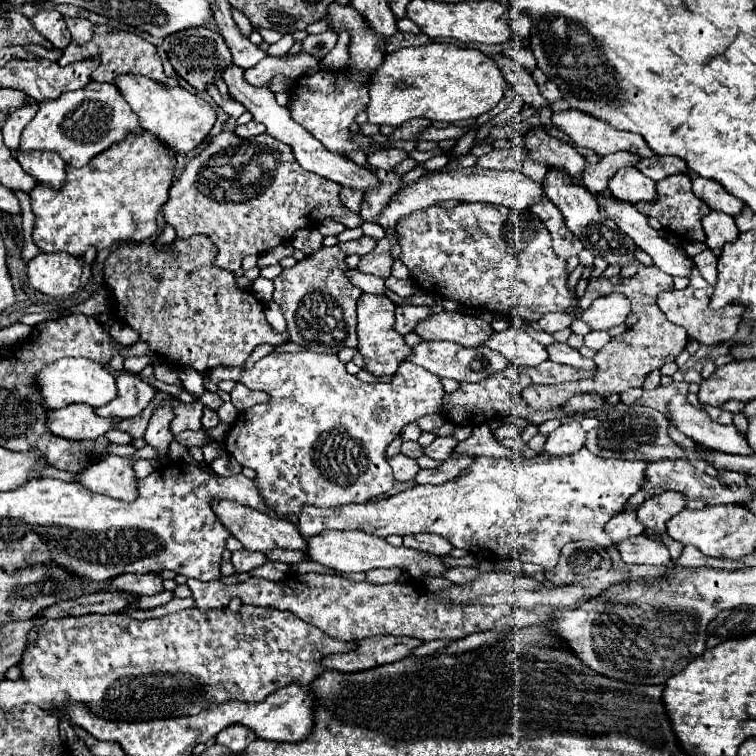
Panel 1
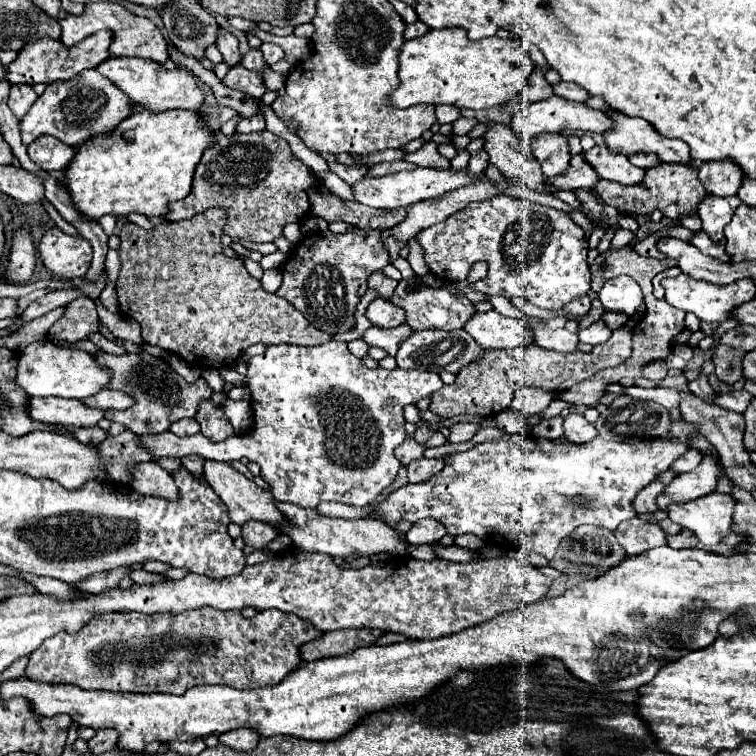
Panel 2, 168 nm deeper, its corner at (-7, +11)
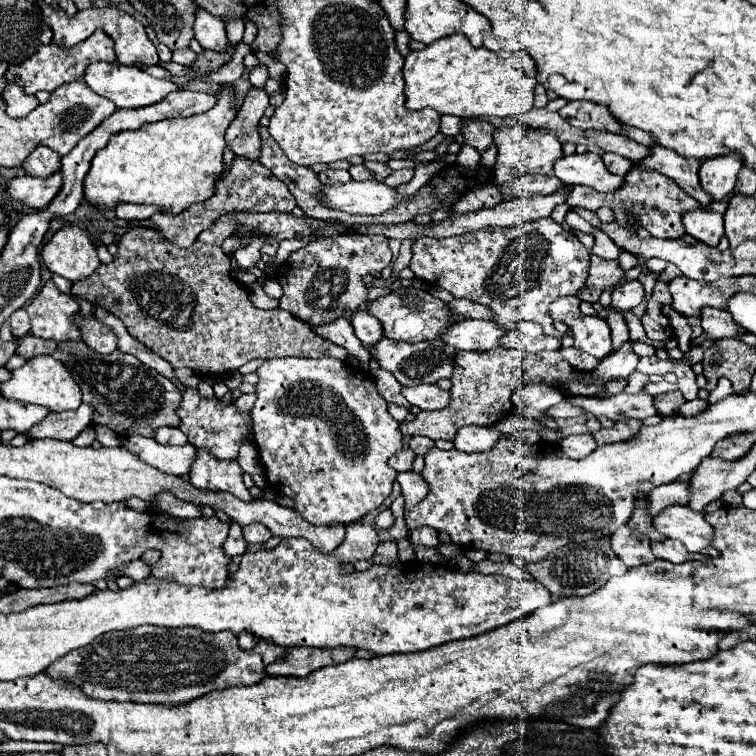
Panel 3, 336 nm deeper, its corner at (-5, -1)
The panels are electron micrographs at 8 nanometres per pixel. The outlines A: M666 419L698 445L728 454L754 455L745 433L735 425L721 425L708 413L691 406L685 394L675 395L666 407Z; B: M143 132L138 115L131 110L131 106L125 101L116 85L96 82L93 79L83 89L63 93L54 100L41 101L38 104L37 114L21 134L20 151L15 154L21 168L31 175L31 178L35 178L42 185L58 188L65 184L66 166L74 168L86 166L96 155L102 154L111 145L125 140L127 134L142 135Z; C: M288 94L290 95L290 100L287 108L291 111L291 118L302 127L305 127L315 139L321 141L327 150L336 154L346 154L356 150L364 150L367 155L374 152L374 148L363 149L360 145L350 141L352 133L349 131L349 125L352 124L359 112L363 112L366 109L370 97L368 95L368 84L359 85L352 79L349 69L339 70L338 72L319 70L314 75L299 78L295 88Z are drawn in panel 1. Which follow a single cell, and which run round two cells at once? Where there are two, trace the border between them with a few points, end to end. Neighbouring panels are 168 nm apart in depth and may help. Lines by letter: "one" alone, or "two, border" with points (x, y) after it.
A: one
B: two, border (20, 150), (51, 150), (66, 165)
C: one

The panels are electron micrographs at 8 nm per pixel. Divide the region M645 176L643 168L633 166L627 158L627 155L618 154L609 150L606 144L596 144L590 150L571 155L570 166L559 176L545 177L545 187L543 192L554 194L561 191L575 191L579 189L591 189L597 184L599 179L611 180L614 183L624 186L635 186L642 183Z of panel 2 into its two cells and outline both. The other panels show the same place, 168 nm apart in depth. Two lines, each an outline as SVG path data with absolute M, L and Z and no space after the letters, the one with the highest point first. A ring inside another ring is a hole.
M596 144L590 150L582 151L581 155L594 168L599 179L611 180L624 186L635 186L642 183L645 176L643 168L633 166L627 155L609 150L606 144Z
M581 153L571 155L570 166L559 176L545 177L545 187L543 192L554 194L561 191L575 191L579 189L591 189L597 184L599 176L586 163Z

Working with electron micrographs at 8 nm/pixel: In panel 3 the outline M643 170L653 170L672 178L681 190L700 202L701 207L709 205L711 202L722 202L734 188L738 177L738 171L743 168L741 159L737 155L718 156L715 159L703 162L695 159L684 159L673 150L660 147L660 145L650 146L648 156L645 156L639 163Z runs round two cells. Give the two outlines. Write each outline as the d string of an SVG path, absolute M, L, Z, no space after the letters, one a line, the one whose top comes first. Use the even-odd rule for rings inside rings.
M660 145L650 146L648 156L645 156L639 163L643 170L653 170L672 178L681 190L700 202L701 207L705 207L713 202L712 197L702 189L698 171L701 161L695 159L684 159L673 150L660 147Z
M737 155L705 160L698 171L701 187L713 201L722 202L734 190L738 171L742 168L743 164Z

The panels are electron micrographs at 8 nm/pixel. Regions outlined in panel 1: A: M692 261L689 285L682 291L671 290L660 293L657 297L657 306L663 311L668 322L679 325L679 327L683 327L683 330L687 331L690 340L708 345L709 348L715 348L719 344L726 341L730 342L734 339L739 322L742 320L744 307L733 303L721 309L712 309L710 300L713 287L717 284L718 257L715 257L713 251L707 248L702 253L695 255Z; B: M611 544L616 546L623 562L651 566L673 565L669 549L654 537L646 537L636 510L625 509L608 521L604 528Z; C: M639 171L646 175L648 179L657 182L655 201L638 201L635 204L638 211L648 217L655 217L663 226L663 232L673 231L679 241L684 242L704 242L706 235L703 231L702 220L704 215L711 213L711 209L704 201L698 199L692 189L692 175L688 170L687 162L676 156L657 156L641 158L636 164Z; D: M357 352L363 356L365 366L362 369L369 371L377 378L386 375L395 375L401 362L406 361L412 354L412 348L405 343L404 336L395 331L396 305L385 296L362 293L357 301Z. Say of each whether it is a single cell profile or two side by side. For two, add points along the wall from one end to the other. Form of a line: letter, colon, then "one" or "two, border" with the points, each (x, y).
A: two, border (693, 263), (699, 273), (712, 287)
B: two, border (643, 534), (623, 539), (615, 545)
C: two, border (690, 174), (687, 172), (677, 172), (657, 182)
D: one

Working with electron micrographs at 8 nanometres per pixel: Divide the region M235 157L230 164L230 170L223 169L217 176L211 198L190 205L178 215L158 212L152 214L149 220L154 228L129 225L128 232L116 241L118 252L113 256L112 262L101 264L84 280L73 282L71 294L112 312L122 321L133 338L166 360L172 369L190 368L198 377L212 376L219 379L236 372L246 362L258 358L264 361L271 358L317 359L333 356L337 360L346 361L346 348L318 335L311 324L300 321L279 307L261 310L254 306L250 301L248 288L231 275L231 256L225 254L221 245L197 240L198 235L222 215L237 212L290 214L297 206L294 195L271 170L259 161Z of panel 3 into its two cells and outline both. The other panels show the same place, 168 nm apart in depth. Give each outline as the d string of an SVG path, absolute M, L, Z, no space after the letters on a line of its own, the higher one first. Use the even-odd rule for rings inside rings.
M240 156L235 157L230 164L230 170L223 169L217 176L211 198L190 205L187 210L178 215L156 212L150 216L149 220L152 221L153 227L167 242L180 248L188 248L202 231L207 230L222 215L237 212L290 214L296 208L294 195L288 191L288 187L285 187L282 180L274 176L271 170L268 170L259 161Z
M129 225L128 232L117 241L118 252L112 262L101 264L90 276L72 283L71 294L99 305L112 312L128 332L151 352L166 360L172 369L190 368L198 377L212 376L219 379L252 359L301 357L324 358L333 356L346 361L348 351L343 346L318 335L311 324L281 308L264 310L250 301L249 291L233 278L230 257L221 245L195 240L188 248L167 242L155 228Z

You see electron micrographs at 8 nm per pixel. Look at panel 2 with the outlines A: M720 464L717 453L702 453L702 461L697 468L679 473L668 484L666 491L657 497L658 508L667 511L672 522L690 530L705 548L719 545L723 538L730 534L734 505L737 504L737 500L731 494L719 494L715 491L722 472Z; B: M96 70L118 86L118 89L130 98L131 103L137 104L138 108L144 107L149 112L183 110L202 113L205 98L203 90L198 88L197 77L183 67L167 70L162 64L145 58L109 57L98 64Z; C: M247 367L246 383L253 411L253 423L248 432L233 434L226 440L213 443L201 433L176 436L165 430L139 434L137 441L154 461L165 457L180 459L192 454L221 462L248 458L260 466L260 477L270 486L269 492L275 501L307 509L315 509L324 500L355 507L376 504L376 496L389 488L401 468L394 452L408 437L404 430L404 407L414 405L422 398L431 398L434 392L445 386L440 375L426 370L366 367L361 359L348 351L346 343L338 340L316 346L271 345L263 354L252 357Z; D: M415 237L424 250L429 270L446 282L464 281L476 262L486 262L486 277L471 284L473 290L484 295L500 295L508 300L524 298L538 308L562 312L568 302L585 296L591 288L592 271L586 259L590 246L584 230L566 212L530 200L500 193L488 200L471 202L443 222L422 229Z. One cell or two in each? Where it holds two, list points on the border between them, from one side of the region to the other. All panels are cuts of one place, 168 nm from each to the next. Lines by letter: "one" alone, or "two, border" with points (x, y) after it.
A: two, border (715, 491), (689, 501), (672, 502), (667, 507), (667, 510)
B: one
C: one
D: one

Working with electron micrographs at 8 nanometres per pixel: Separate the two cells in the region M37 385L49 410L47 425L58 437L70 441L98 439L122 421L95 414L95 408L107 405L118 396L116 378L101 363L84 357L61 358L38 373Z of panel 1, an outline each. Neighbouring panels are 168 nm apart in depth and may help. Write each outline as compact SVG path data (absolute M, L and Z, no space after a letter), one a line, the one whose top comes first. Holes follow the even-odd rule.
M64 357L46 365L37 375L37 385L49 411L79 403L99 408L118 396L116 378L101 363L84 357Z
M85 403L72 404L61 409L48 412L47 425L51 433L69 439L83 441L98 439L106 436L109 431L116 429L121 418L108 418L95 414L95 408Z

